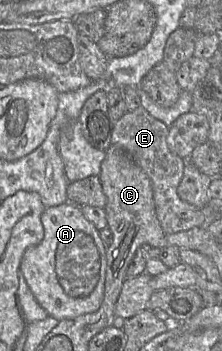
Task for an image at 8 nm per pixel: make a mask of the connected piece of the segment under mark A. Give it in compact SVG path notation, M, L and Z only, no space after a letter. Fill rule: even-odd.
M69 201L45 208L41 215L41 223L44 230L42 241L25 250L19 266L36 301L48 316L58 321L95 312L103 300L106 273L106 247L99 231L83 216L80 206Z

